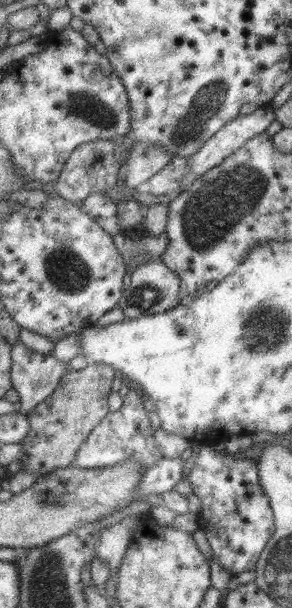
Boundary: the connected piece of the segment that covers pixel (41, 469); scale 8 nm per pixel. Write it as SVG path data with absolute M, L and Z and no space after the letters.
M87 363L81 370L67 368L54 391L36 404L33 410L24 414L29 430L19 442L22 446L18 456L22 462L20 470L37 472L40 476L58 468L72 466L79 445L107 415L107 395L117 375L107 363Z

